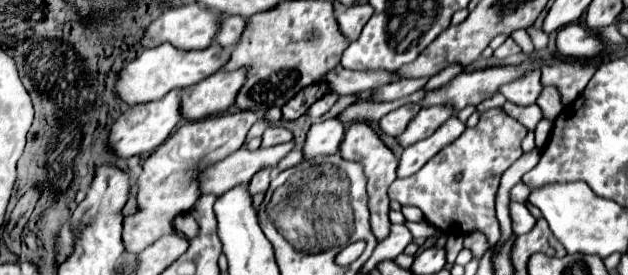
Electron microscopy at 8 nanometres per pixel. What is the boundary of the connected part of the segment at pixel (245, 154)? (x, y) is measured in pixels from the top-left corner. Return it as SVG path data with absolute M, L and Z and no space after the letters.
M295 141L281 143L275 147L267 149L239 149L237 153L229 155L227 159L211 165L201 173L201 193L213 193L213 195L223 195L229 189L249 183L251 177L265 169L271 167L275 169L277 163L295 147Z

